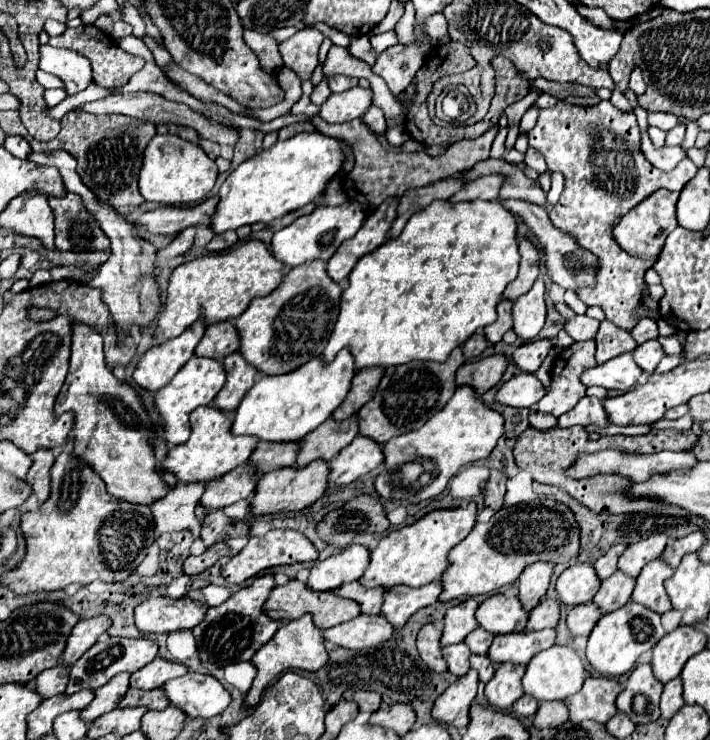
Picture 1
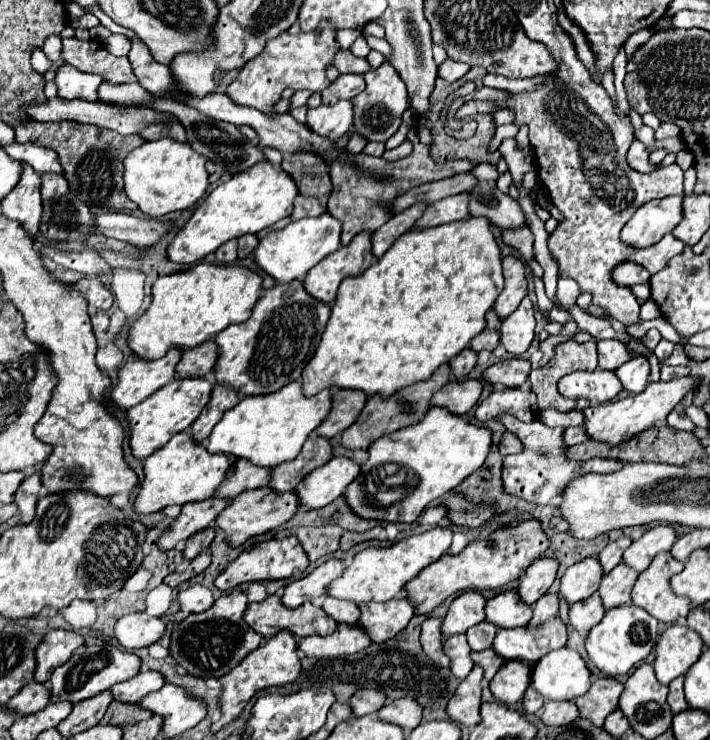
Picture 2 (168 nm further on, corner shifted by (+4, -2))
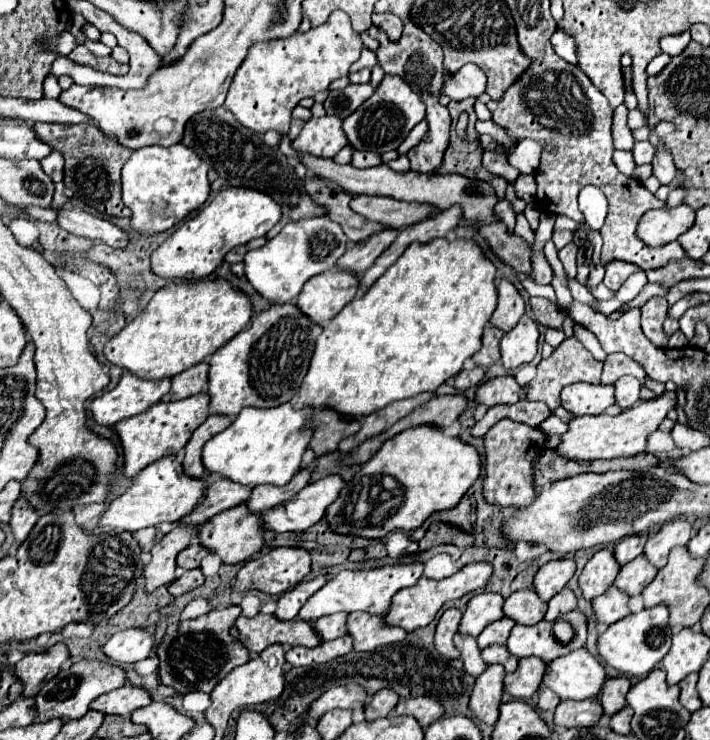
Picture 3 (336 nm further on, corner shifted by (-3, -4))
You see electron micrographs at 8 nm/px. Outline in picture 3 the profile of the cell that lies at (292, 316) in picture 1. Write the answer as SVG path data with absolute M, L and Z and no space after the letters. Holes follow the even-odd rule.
M293 303L273 305L257 313L249 329L237 333L209 359L211 413L235 417L243 407L269 409L291 401L307 373L321 331Z

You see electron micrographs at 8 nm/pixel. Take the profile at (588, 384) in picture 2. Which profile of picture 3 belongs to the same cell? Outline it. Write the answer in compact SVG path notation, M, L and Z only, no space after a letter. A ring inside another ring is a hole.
M575 383L563 387L561 391L561 407L575 417L601 415L615 403L613 399L615 399L615 389L611 385Z

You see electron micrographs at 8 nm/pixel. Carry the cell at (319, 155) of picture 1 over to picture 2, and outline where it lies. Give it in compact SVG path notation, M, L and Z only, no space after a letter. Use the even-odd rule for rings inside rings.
M260 161L246 171L232 175L228 181L218 185L194 211L192 219L178 231L176 239L168 247L168 257L176 263L194 263L208 253L214 253L222 243L246 235L258 233L264 227L288 217L298 197L298 185L292 175L276 169L270 161Z

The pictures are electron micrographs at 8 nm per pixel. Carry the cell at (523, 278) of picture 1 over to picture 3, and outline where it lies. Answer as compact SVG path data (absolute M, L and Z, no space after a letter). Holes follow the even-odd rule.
M503 279L497 285L497 307L495 313L491 315L491 325L507 333L515 327L515 323L521 319L523 313L525 313L525 303L521 295L507 279Z

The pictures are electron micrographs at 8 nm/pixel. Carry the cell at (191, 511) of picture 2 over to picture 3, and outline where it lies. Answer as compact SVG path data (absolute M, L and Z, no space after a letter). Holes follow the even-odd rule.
M177 525L171 533L167 533L157 545L151 549L151 561L143 569L145 577L145 593L151 593L163 585L175 581L175 557L181 549L189 547L195 539L197 531L187 531L187 527Z

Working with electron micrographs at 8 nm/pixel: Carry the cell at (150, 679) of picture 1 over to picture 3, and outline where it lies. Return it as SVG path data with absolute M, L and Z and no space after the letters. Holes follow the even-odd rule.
M119 687L115 691L103 693L99 699L95 699L91 703L89 709L93 711L101 711L103 715L121 715L121 717L129 717L135 709L145 707L151 703L151 697L145 689L139 687Z

